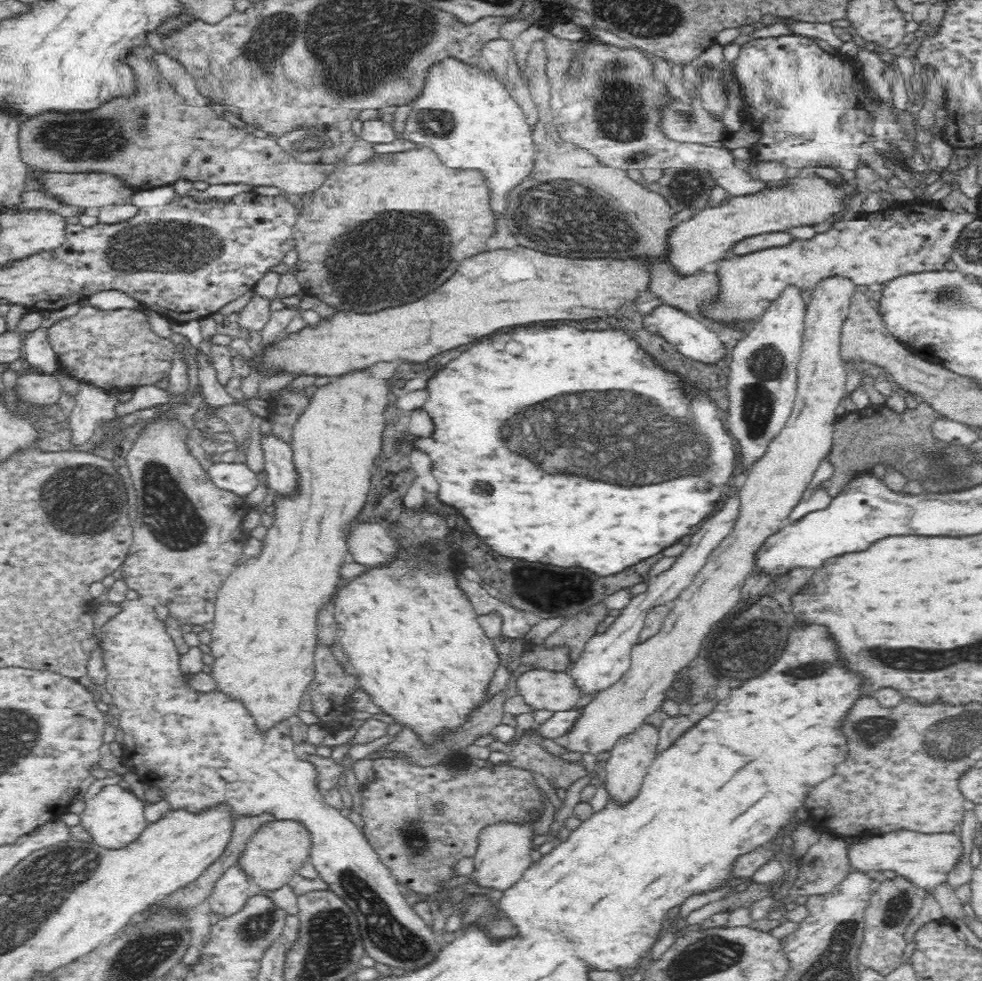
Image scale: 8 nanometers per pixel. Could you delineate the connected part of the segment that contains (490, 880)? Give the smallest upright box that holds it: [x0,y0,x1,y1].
[470,822,538,891]

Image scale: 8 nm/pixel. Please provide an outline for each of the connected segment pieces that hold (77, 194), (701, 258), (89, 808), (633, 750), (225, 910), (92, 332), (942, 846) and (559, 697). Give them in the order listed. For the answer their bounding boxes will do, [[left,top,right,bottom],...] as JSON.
[[28,170,136,209],[669,173,855,275],[80,785,148,850],[601,721,659,802],[207,864,252,916],[48,302,176,391],[849,831,965,892],[516,669,583,710]]

